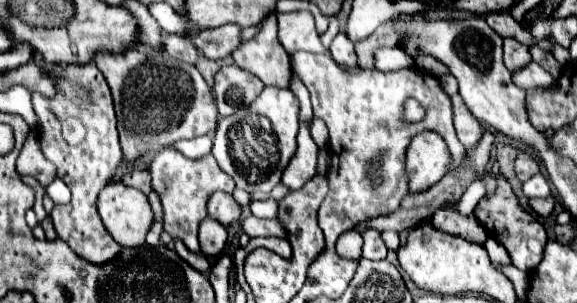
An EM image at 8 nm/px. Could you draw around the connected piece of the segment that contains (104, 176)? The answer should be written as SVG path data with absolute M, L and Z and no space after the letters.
M34 58L40 68L48 68L48 72L56 72L64 76L60 80L60 92L56 98L48 100L38 92L32 94L34 110L42 124L42 152L48 160L54 162L58 170L58 178L66 182L72 192L72 200L64 206L54 206L50 218L54 222L56 234L60 240L70 244L70 248L90 264L106 264L120 254L120 244L108 234L104 228L98 210L96 196L110 182L116 168L122 162L122 150L118 144L116 116L112 106L110 88L96 68L96 64L86 66L60 66L46 64L40 58Z

